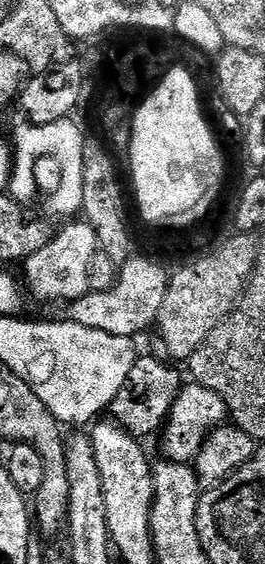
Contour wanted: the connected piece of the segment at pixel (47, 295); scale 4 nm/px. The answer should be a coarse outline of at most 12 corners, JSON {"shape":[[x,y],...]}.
{"shape":[[87,221],[57,230],[22,264],[29,296],[87,295],[97,251]]}

